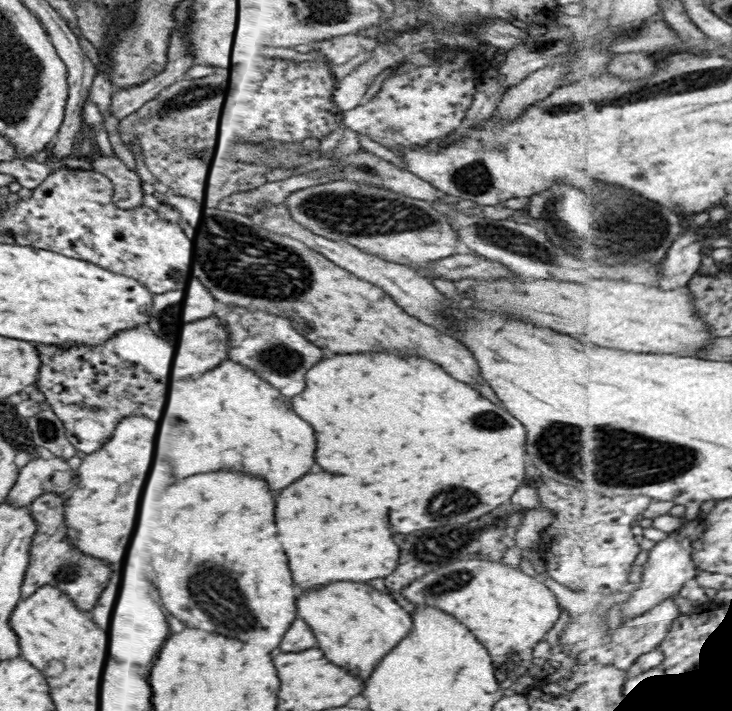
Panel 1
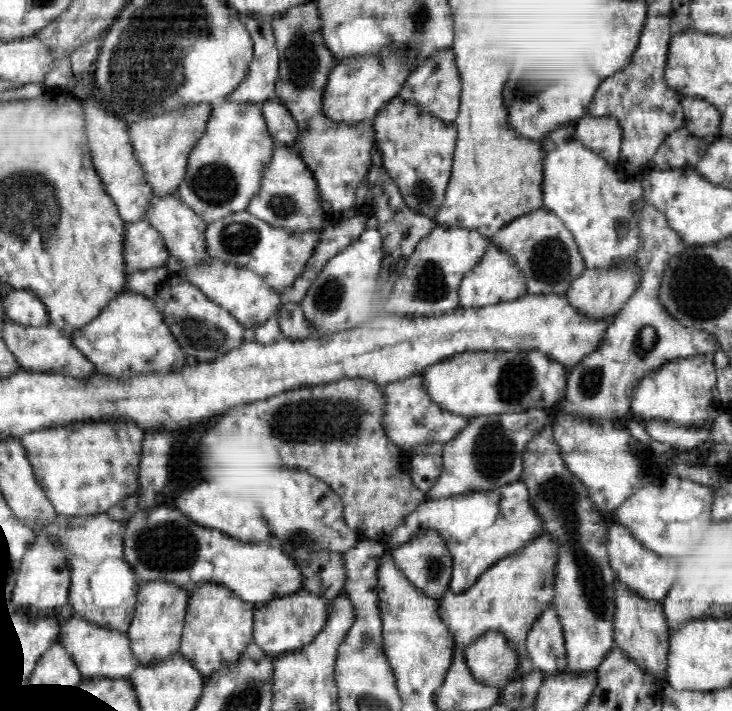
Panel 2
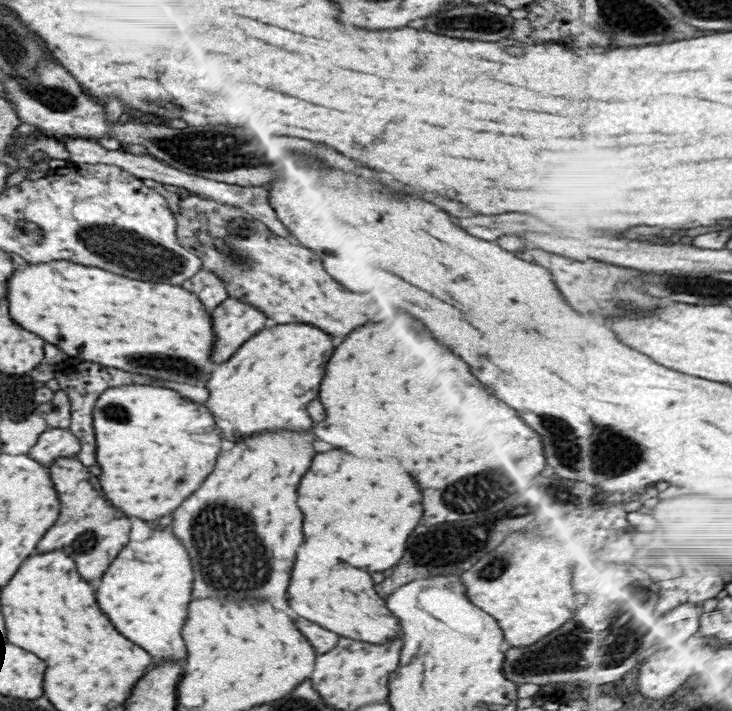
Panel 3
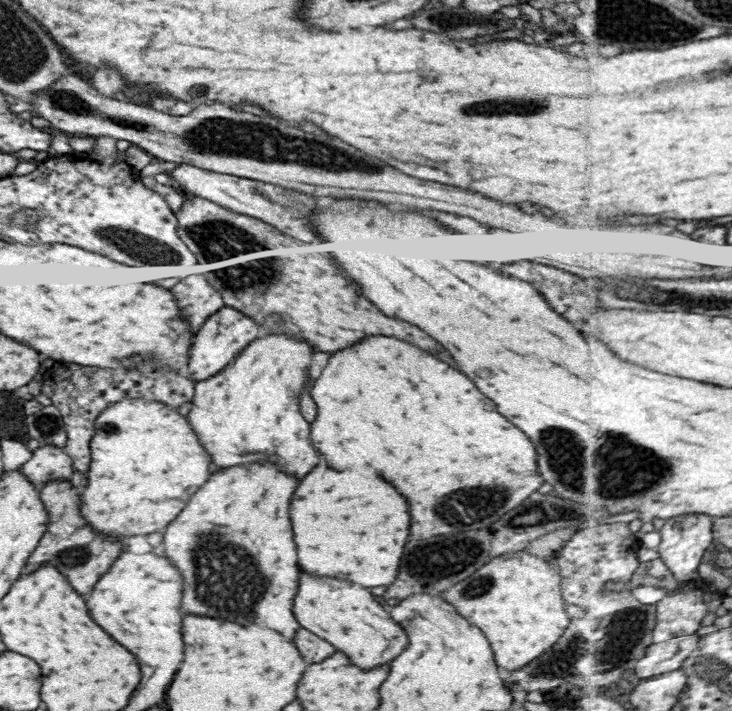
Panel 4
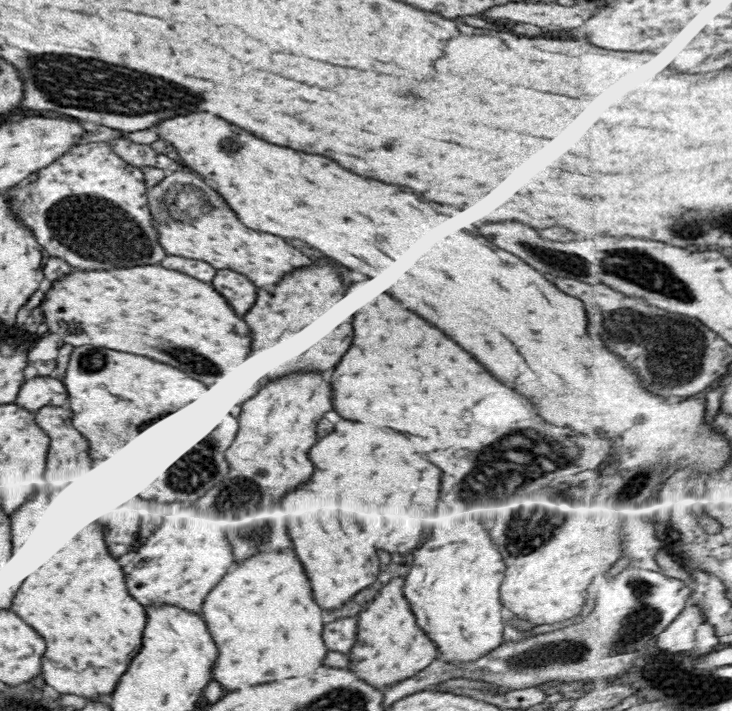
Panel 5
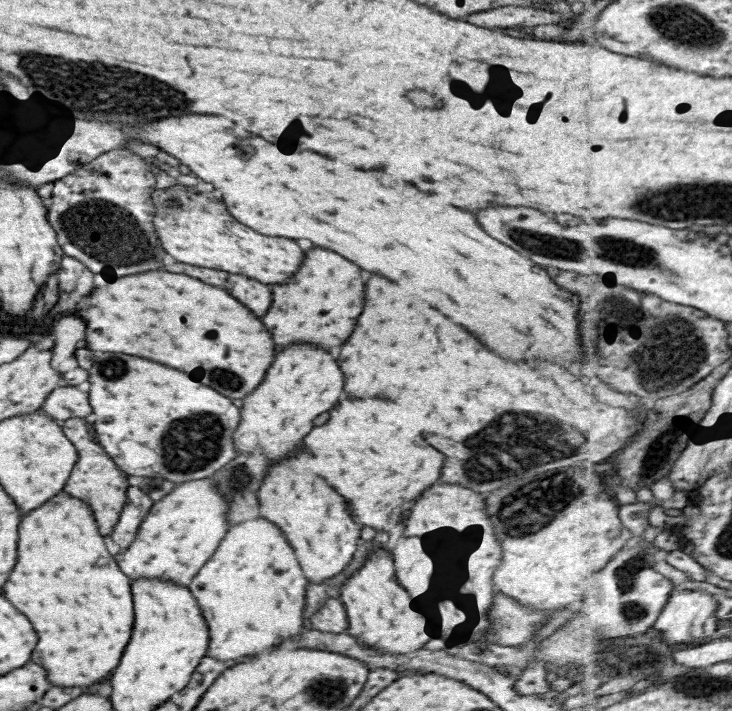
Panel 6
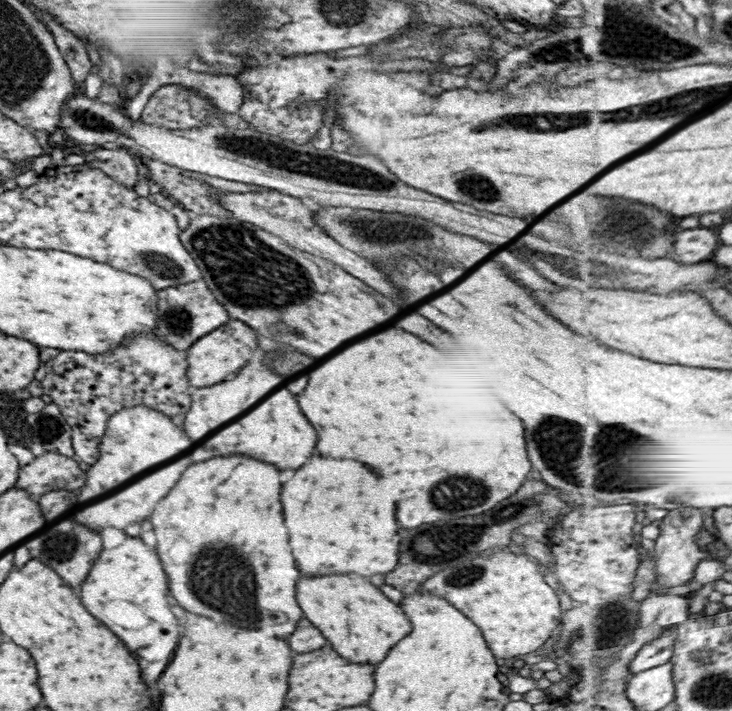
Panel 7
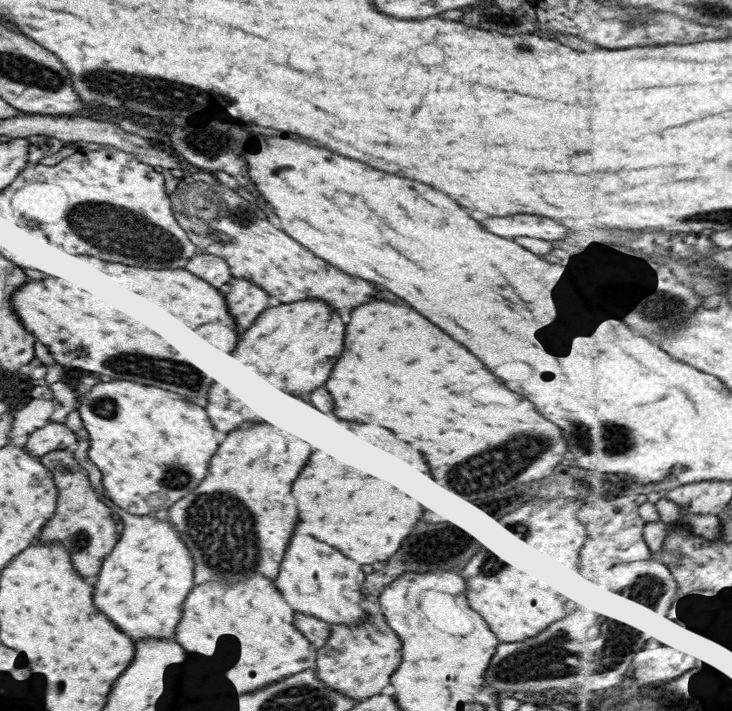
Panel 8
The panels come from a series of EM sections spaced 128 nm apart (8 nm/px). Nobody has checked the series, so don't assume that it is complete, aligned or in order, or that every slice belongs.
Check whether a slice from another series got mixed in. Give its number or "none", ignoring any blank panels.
2

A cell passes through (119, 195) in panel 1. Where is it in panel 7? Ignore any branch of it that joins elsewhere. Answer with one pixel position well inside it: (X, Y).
(120, 165)

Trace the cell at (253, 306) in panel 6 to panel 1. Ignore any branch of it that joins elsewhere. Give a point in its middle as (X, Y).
(194, 348)

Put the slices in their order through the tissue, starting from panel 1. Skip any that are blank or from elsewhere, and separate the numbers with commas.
1, 7, 4, 3, 8, 5, 6

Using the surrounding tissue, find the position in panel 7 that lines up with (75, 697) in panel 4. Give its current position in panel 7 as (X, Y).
(73, 686)

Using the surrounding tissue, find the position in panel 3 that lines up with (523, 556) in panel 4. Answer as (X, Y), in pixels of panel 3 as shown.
(527, 548)

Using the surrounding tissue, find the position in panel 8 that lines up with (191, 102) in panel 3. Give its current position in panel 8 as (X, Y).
(192, 90)

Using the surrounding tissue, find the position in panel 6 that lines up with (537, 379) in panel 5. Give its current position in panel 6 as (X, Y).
(534, 368)

